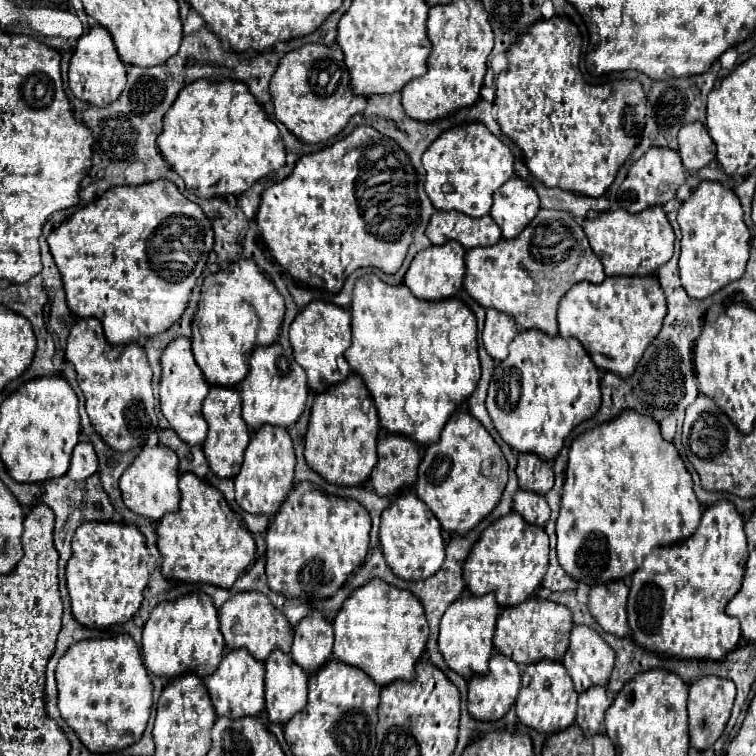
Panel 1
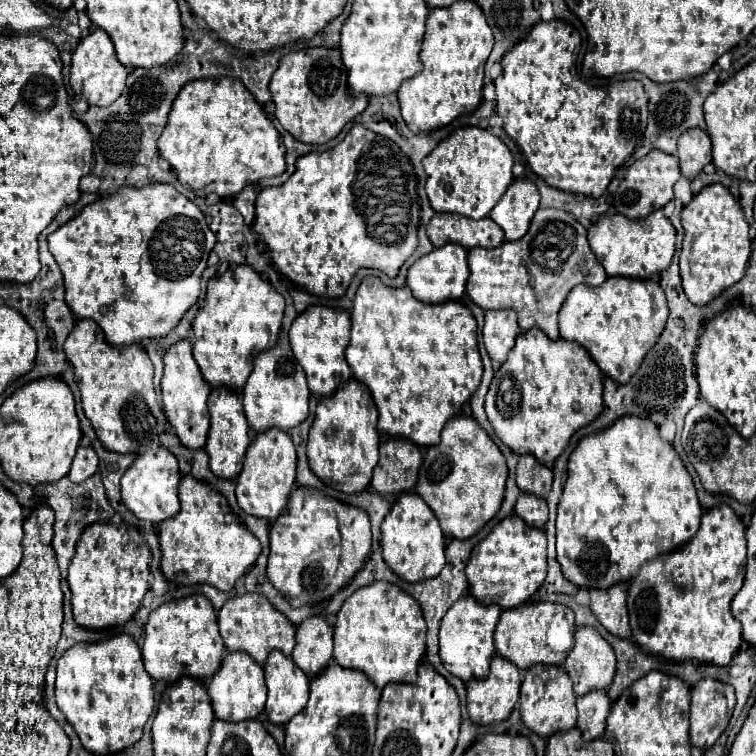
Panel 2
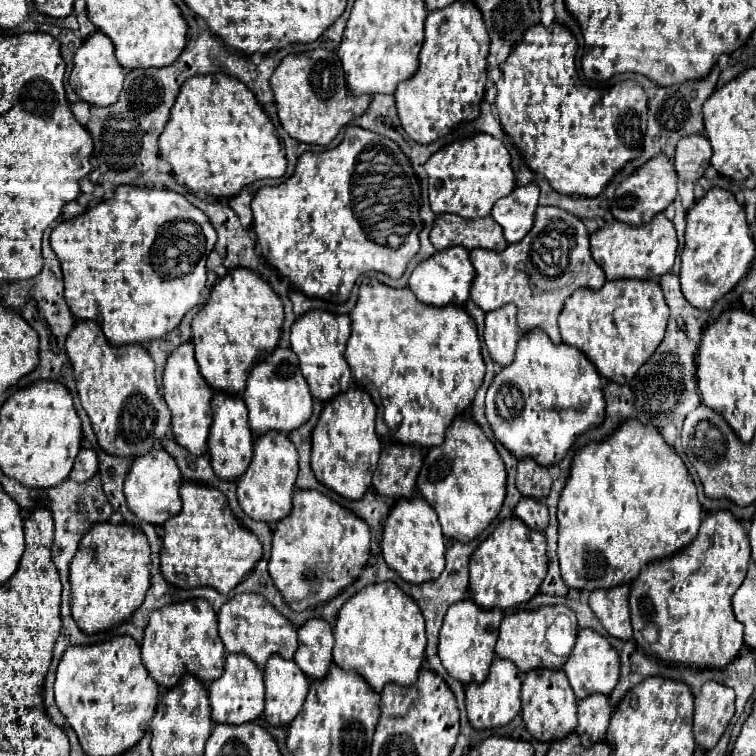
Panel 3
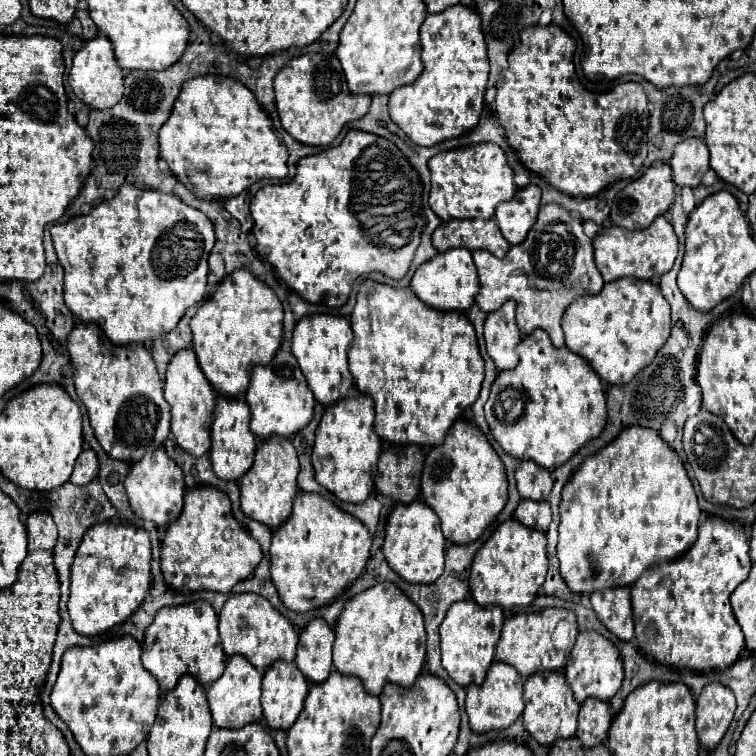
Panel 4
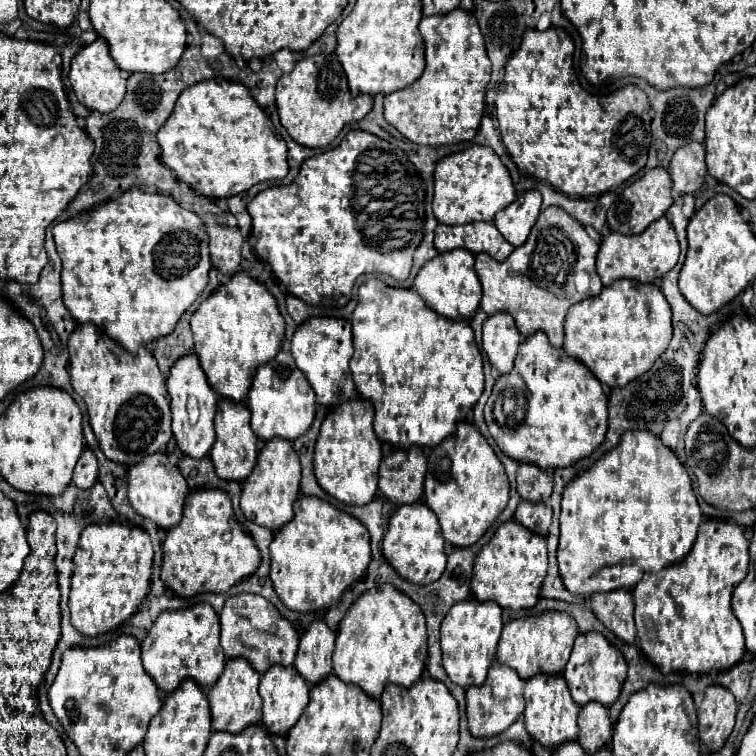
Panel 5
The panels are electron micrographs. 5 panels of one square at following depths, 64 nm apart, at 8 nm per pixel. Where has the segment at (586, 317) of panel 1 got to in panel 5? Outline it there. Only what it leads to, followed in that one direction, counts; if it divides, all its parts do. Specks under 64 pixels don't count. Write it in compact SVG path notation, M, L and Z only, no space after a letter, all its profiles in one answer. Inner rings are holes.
M628 278L616 280L614 284L604 286L598 296L586 298L570 306L564 320L564 350L576 360L582 360L582 364L586 364L594 372L594 376L598 376L598 380L610 388L626 386L630 380L650 370L650 364L654 364L656 356L666 350L670 338L672 338L672 314L670 304L666 302L660 288L656 288L654 284L642 284Z

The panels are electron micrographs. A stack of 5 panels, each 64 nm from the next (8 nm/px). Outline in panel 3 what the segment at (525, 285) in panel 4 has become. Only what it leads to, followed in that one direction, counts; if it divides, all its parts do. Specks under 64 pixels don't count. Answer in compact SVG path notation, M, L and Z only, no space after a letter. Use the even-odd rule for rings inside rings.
M540 206L536 210L532 230L514 244L508 244L506 250L482 250L476 248L470 252L472 266L476 270L470 298L484 312L498 310L504 304L514 302L518 308L518 326L522 332L532 328L542 328L554 344L560 344L558 332L558 314L564 306L564 300L578 288L600 288L606 282L604 270L594 262L588 244L588 232L578 216L556 208Z

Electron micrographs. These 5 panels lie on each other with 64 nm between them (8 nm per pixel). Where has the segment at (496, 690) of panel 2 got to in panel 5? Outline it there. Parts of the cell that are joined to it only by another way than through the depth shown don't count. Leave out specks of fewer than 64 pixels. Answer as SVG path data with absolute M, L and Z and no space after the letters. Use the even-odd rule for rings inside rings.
M494 662L488 670L488 678L482 686L470 686L466 690L466 714L472 736L496 736L504 732L524 712L524 680L510 666Z

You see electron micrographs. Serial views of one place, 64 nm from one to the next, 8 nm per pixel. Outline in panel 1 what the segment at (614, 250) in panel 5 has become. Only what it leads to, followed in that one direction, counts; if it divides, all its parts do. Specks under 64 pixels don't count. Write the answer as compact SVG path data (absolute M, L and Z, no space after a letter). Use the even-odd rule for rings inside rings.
M662 206L646 208L644 212L630 214L624 208L606 210L582 224L594 254L602 260L606 276L654 276L674 252L674 232Z

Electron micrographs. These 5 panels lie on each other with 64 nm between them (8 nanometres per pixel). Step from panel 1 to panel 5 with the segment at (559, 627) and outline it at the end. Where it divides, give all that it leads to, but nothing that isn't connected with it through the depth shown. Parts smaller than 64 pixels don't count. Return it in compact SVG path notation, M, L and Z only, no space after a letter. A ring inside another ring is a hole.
M548 610L538 616L514 618L502 630L496 658L498 658L498 662L514 668L518 672L518 676L522 676L522 678L536 676L538 672L560 674L570 658L576 636L578 636L576 620L566 612Z

